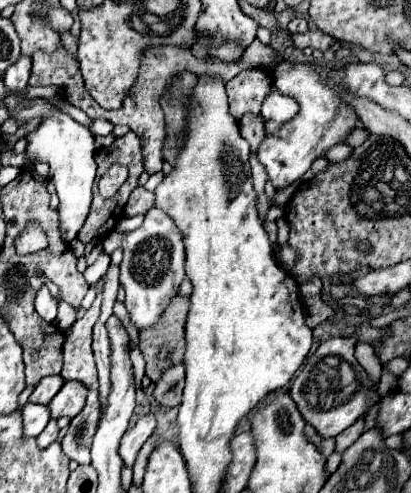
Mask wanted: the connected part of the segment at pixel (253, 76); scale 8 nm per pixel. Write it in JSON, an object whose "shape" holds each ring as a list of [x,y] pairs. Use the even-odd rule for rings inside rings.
{"shape":[[[259,69],[243,71],[227,83],[229,111],[233,117],[243,117],[245,113],[259,115],[261,103],[271,89],[273,79]]]}

